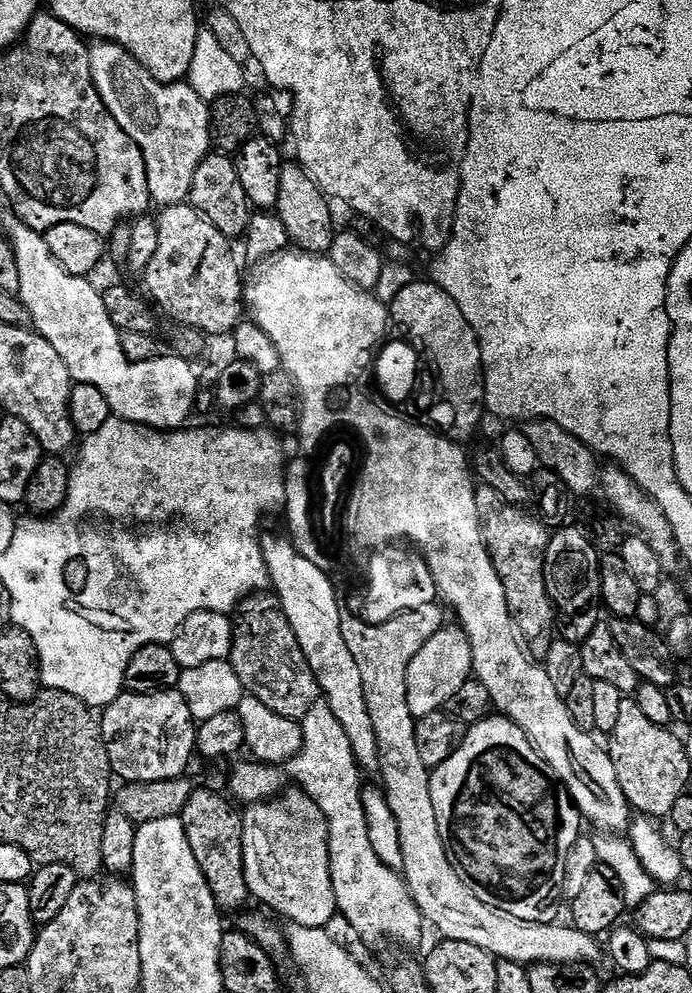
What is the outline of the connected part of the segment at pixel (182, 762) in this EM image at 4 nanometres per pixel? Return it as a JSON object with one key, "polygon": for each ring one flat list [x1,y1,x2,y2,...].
{"polygon":[[127,690,103,709,100,735,104,738,110,766,121,781,162,782,178,778,189,770,188,763,196,752,197,721,192,719,190,706,179,690,138,694]]}

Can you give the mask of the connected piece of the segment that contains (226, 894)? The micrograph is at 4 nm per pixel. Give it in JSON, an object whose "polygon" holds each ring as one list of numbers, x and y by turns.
{"polygon":[[204,786,193,791,190,802,186,802,179,817,184,823,190,848,194,850,194,858,198,858,198,866,214,894,216,905,225,913,239,913,245,907,243,904,250,900,242,850,244,818,241,809,227,795]]}

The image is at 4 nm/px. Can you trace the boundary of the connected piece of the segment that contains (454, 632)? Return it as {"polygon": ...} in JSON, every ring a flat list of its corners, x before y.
{"polygon":[[459,626,448,627,440,627,434,638,414,654,414,662,410,662,410,670,406,674,406,698,410,702,410,714,417,718,441,711,473,675,468,635]]}

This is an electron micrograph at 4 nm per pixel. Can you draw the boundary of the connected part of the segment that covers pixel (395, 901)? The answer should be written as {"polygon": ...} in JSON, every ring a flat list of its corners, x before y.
{"polygon":[[321,698,314,706,310,706,310,714,304,716,302,727,304,729,302,750,293,760,288,761,286,772,291,779,292,776,296,779,293,781,309,796,316,799,318,806,328,819,328,829,332,835,328,839,328,844,332,847,332,881,336,891,337,909,350,919,362,936,362,940,369,946,384,944,387,940,400,944,396,946,418,943,424,936,424,928,426,929,424,915,420,913,420,907,414,902,412,892,408,889,408,883,405,882,403,875,391,869,390,866,384,865,370,846,366,812,362,804,365,785,360,784,362,765,350,746,350,738,346,738,346,730,342,730,342,722,338,722,338,718,334,716,334,710]]}

